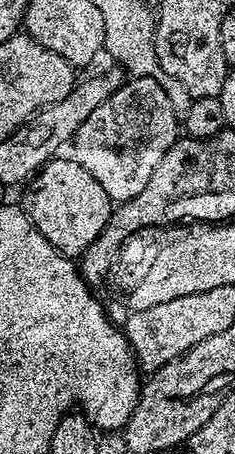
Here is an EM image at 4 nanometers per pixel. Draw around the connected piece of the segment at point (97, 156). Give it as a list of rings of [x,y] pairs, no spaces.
[[[130,77],[79,124],[79,132],[71,143],[71,154],[103,184],[103,192],[107,192],[110,202],[120,204],[139,196],[139,192],[147,188],[155,168],[159,168],[163,156],[167,156],[178,137],[179,119],[165,86],[153,78]]]

